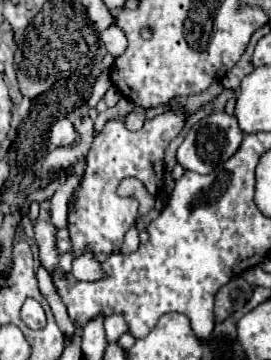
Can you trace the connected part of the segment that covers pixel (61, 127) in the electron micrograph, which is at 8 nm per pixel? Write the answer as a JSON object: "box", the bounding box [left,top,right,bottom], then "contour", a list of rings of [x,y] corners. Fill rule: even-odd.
{"box":[51,118,77,146],"contour":[[[67,118],[53,124],[53,128],[51,128],[51,144],[53,146],[73,146],[75,140],[77,140],[77,132]]]}

